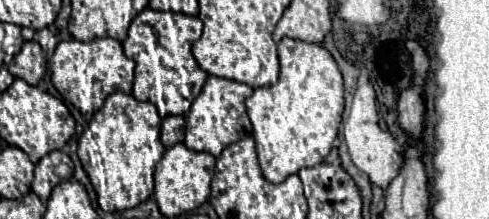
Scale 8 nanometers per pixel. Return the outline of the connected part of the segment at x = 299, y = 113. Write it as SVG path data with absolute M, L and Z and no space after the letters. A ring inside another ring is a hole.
M283 38L277 46L281 74L277 84L255 88L247 98L259 166L263 176L277 184L301 168L321 164L337 138L343 114L343 78L331 52L321 44Z

